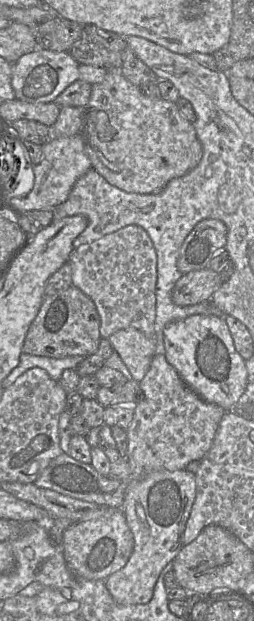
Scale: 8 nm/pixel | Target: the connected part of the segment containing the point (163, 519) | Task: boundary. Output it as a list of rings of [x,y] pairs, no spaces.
[[[185,469],[154,471],[129,484],[122,509],[134,537],[134,549],[127,564],[105,580],[118,604],[146,604],[151,600],[161,571],[184,546],[184,531],[195,498],[196,476]]]

